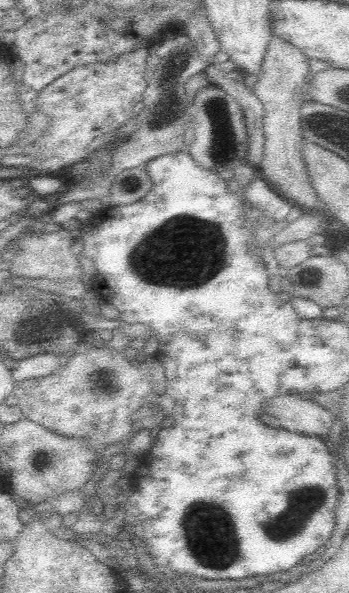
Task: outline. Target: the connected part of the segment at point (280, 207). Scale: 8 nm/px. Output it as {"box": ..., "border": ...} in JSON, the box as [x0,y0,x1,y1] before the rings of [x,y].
{"box":[241,175,295,220],"border":[[[260,175],[247,184],[247,188],[241,192],[241,196],[265,216],[275,216],[277,219],[282,220],[286,220],[290,210],[295,205],[279,192],[271,190]]]}

